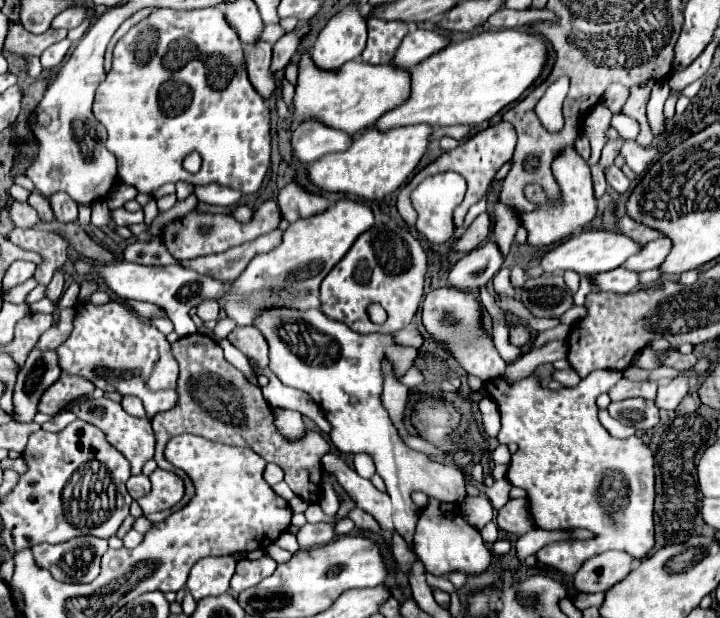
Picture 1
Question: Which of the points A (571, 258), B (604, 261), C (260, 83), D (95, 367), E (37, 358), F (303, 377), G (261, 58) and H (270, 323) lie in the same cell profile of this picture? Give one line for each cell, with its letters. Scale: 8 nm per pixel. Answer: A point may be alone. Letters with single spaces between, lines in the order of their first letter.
A B
C G
D
E
F H

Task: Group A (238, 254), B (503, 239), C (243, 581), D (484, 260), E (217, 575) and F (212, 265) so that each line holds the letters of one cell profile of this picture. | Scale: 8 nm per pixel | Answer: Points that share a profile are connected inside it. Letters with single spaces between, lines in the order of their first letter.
A F
B
C
D
E

